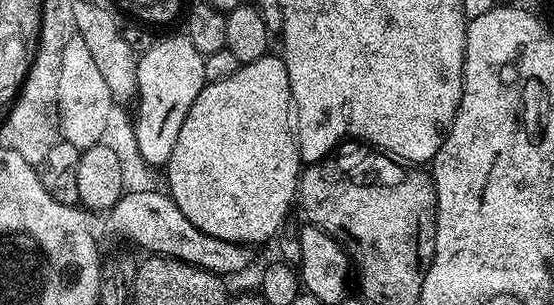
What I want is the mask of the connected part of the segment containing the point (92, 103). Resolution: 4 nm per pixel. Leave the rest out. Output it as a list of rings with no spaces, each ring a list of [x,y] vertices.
[[[81,40],[67,43],[61,67],[59,106],[62,109],[62,127],[66,132],[64,142],[72,144],[80,152],[99,145],[104,136],[104,127],[109,121],[109,110],[115,106],[104,75],[100,68],[96,68],[88,47]]]

